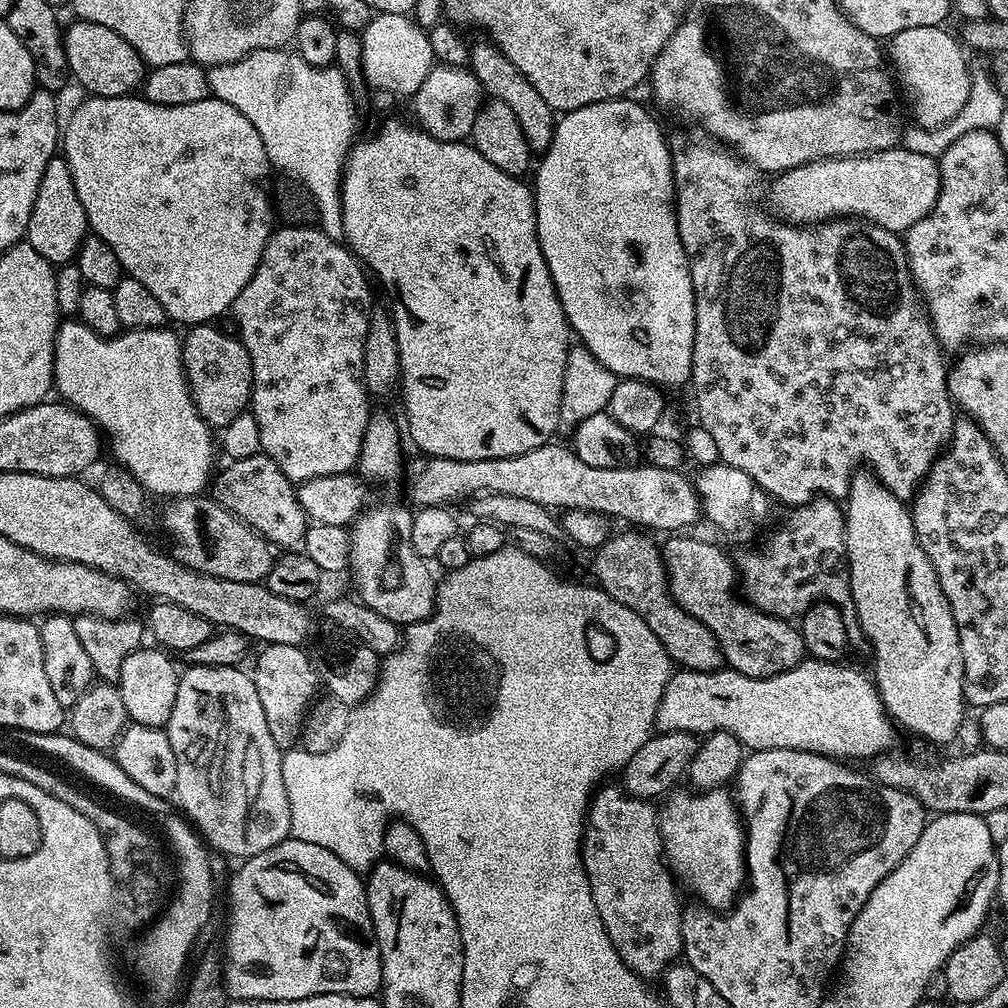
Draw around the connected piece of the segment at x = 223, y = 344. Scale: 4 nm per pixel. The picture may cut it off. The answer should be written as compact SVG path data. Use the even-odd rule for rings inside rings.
M215 323L193 324L183 333L182 347L184 349L184 373L188 379L188 389L192 391L192 401L198 414L209 428L219 430L225 428L238 414L242 414L249 407L252 399L252 363L246 346L235 335L227 336L216 329Z

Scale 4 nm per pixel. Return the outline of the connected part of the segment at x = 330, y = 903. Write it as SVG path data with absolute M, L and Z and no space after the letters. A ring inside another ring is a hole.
M289 838L278 846L270 846L270 850L262 850L262 854L254 854L243 861L244 864L232 876L228 884L228 945L224 952L232 964L224 964L222 983L225 993L234 1000L297 1000L310 998L318 994L346 994L347 996L376 996L381 991L382 958L380 947L374 934L374 926L368 909L368 889L361 873L356 872L338 854L330 854L322 846L314 846L314 842L302 842Z

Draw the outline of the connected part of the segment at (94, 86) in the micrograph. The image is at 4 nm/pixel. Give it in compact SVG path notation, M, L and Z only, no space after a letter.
M79 18L63 29L66 62L73 81L76 80L85 88L85 93L94 96L130 96L143 85L146 75L144 59L110 26L98 26L98 22L90 22Z

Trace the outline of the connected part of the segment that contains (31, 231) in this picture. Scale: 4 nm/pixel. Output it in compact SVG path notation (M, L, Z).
M57 154L46 166L42 182L38 182L38 198L34 198L34 210L30 214L26 243L38 250L42 258L46 258L54 266L59 266L75 261L76 252L89 232L86 210L82 210L82 202L78 202L78 190L74 190L70 166L63 155Z

